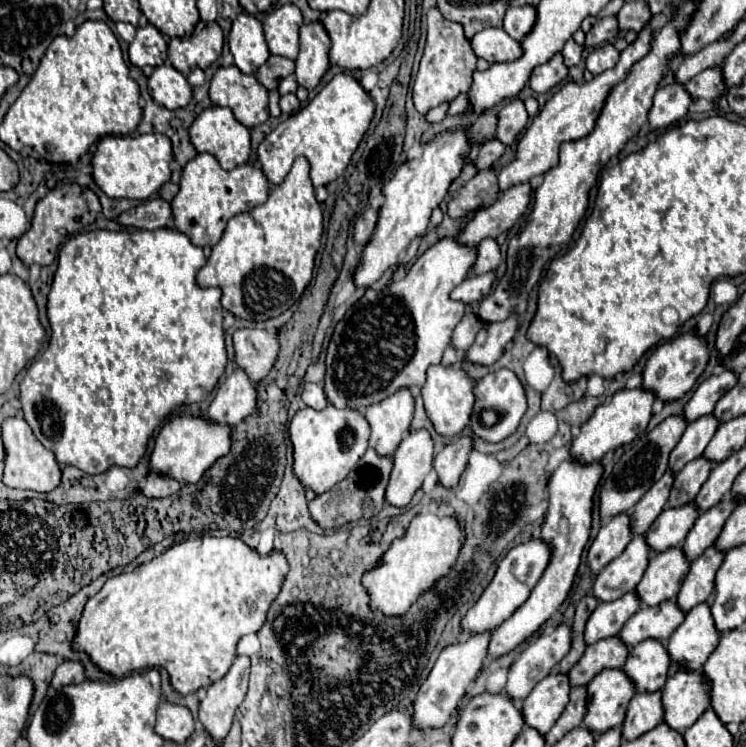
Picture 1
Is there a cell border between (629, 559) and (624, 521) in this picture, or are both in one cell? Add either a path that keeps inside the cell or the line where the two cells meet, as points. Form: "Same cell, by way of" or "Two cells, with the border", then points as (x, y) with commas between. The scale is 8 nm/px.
Two cells, with the border (593, 577), (596, 577), (613, 559), (616, 559), (625, 551), (634, 534)

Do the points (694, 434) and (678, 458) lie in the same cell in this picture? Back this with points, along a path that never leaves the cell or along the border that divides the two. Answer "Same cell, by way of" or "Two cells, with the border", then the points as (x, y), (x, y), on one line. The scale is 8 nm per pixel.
Same cell, by way of (685, 446)

